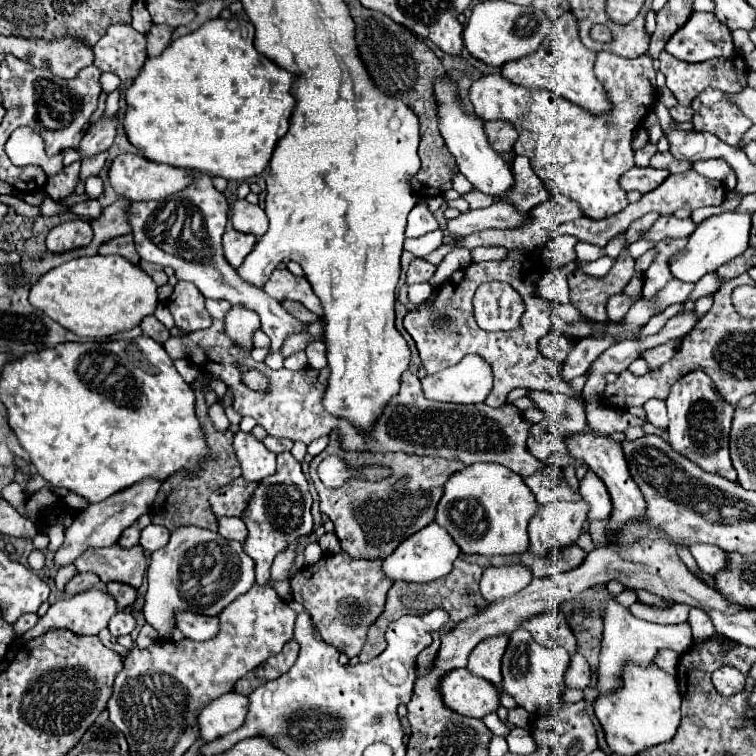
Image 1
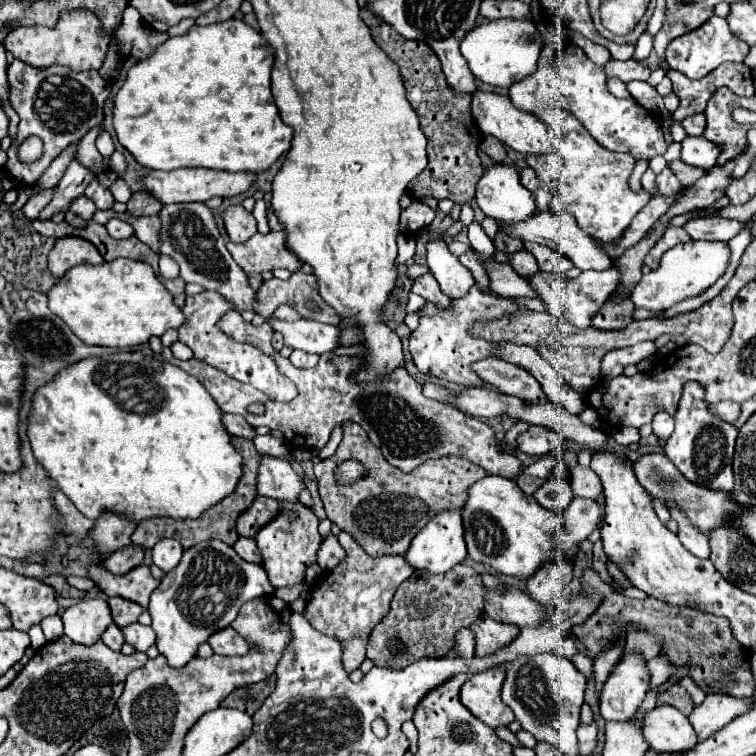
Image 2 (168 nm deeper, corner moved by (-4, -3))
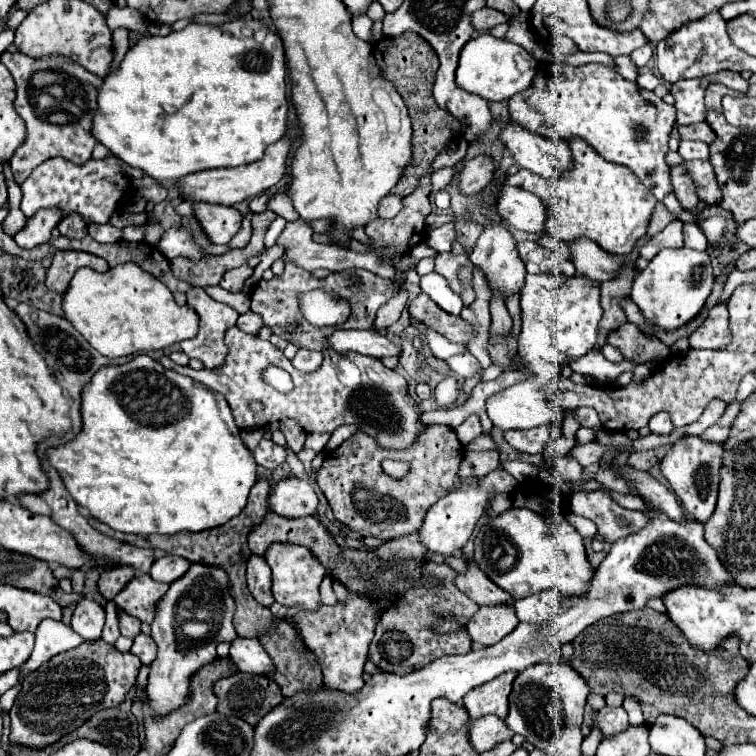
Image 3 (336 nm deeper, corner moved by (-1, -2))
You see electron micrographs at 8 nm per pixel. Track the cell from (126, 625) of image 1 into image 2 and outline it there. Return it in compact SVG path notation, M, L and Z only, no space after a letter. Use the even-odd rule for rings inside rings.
M140 623L128 625L126 629L120 629L120 631L124 635L124 641L128 641L136 651L146 651L156 639L152 627L146 627L146 625L140 625Z

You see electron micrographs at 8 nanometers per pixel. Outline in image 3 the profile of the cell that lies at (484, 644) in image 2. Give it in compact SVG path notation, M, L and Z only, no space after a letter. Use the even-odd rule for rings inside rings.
M513 604L481 606L467 622L467 632L471 634L475 646L493 646L511 634L517 624L519 620L515 616Z

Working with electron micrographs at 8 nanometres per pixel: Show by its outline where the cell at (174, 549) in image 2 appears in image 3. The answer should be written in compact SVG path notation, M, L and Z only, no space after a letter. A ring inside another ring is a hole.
M161 556L155 560L155 564L151 566L151 578L163 584L171 584L171 580L179 580L179 576L183 576L183 572L187 572L187 568L191 566L189 560L179 558L179 556Z

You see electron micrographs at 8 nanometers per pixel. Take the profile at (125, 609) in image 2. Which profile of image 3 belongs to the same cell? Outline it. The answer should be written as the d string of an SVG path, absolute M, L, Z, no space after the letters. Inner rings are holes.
M119 610L119 622L121 622L121 634L125 638L135 638L141 632L141 624L137 618L131 618L129 614L125 614L123 610Z

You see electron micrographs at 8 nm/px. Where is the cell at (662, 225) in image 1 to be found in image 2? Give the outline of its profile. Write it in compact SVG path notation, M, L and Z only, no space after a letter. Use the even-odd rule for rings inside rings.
M700 217L700 219L690 219L684 225L684 229L692 239L730 241L742 229L742 223L722 217Z

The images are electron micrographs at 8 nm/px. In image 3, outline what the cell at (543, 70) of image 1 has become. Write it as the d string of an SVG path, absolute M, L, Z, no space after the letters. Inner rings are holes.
M567 64L541 66L533 84L525 92L519 92L509 100L509 118L513 124L545 138L563 142L569 142L573 138L585 140L607 162L631 168L631 172L653 192L659 202L673 192L669 178L671 166L665 162L665 156L669 152L669 134L675 128L675 106L665 104L655 96L655 92L643 90L637 82L621 78L615 70L603 64L585 64L577 68Z

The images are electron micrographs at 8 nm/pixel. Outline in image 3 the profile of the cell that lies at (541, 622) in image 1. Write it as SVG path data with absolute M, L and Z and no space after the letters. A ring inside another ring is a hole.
M467 560L467 570L465 572L457 572L455 578L455 586L467 594L473 602L477 602L479 606L487 606L487 604L513 604L513 598L503 592L497 584L493 584L473 560Z

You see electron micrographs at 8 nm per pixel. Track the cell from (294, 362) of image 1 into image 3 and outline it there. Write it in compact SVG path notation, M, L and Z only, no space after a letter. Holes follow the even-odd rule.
M301 348L297 352L297 356L293 358L293 366L301 372L311 372L315 368L319 368L319 364L323 362L323 354L321 352L313 352L313 350L305 350Z

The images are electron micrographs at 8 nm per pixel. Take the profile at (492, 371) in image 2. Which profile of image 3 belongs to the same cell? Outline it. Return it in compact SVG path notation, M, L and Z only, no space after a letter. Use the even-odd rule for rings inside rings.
M461 352L461 354L455 354L447 360L449 368L459 374L461 378L467 378L467 376L473 376L477 370L479 370L479 362L477 358L473 358L469 352Z

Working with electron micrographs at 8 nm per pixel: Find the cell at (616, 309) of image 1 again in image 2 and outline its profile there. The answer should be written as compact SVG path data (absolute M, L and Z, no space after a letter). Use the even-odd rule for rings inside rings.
M688 241L688 243L676 245L674 249L662 255L660 267L656 271L642 275L642 279L636 283L630 295L634 301L634 307L664 311L684 297L694 297L702 293L706 287L710 287L718 277L724 275L728 261L730 261L730 245L724 241Z

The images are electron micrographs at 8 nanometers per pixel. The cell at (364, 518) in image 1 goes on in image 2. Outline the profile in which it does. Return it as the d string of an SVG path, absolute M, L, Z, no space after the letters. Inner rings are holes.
M342 423L344 437L336 449L336 453L314 465L318 491L324 503L326 517L336 523L342 531L350 533L362 549L372 557L382 555L404 555L410 547L410 541L416 533L430 521L434 513L442 513L442 509L460 509L466 501L466 489L482 479L486 471L466 459L460 457L442 457L432 459L416 467L410 475L404 475L398 467L390 465L378 447L374 447L364 429L356 423ZM344 459L358 459L366 463L370 473L354 485L342 487L334 481L336 465ZM420 479L424 479L424 491L420 489Z

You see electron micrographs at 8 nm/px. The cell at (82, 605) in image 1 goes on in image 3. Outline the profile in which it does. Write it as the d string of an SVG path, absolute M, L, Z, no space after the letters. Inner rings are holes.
M83 598L73 612L71 628L85 640L99 640L103 624L105 624L105 610L95 600Z

